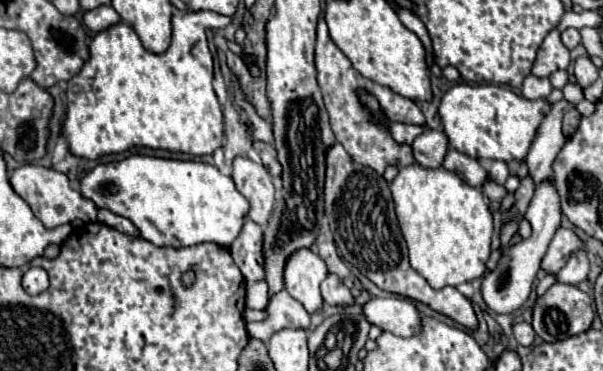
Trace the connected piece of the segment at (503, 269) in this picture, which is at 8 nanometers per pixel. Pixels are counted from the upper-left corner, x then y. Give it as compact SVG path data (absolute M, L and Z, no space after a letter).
M544 179L536 187L534 197L532 197L524 217L532 225L532 235L528 239L516 243L514 247L506 247L504 257L500 259L498 267L494 271L488 271L484 275L484 279L482 279L482 297L484 297L486 305L496 313L512 313L512 311L516 311L516 309L520 309L524 305L524 301L530 295L532 283L534 283L534 279L538 275L542 255L546 253L554 233L560 229L562 207L560 207L560 195L558 195L558 191L554 187L554 179Z

